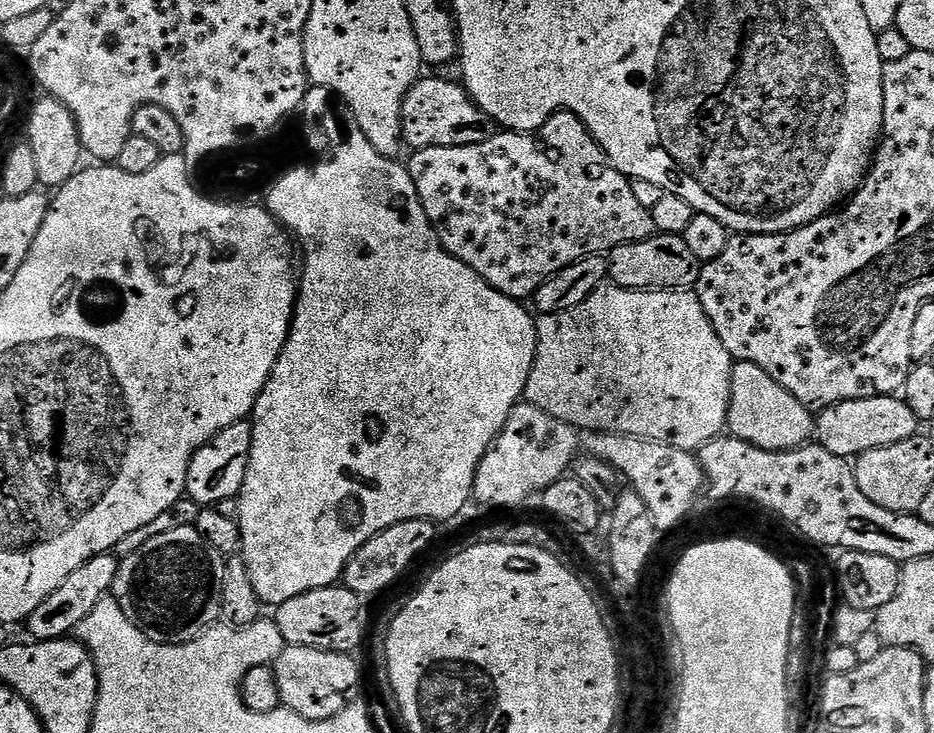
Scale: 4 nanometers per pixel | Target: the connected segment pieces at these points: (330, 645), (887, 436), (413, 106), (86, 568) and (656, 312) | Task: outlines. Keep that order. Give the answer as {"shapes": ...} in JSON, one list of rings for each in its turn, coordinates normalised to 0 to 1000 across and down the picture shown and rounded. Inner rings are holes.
{"shapes":[[[[367,799],[342,802],[319,810],[319,816],[310,816],[310,821],[302,821],[294,831],[293,844],[305,880],[332,881],[350,889],[377,892],[389,876],[390,855],[394,851],[390,842],[390,824],[387,814]]],[[[963,539],[937,540],[894,551],[881,558],[872,573],[873,599],[889,619],[905,625],[922,622],[927,614],[940,608],[957,608],[970,598],[982,593],[983,574],[979,559]]],[[[457,104],[446,109],[428,146],[428,184],[438,203],[507,199],[531,184],[533,171],[505,138],[496,113]]],[[[120,756],[102,759],[96,761],[96,767],[84,772],[84,778],[79,778],[79,783],[75,783],[75,789],[71,789],[71,794],[66,794],[66,799],[58,805],[58,810],[54,810],[54,816],[49,816],[49,821],[45,821],[45,827],[41,827],[36,838],[30,840],[28,855],[34,866],[31,869],[35,874],[76,869],[95,840],[96,832],[101,832],[101,827],[105,827],[105,821],[109,821],[109,816],[119,809],[127,776],[128,764]]],[[[648,385],[636,394],[632,407],[619,412],[619,417],[610,417],[610,423],[585,426],[574,437],[574,482],[572,499],[567,505],[565,524],[561,528],[564,550],[576,554],[585,565],[612,580],[618,587],[630,592],[643,589],[669,589],[672,595],[686,595],[693,600],[713,603],[717,608],[726,608],[730,614],[744,618],[756,603],[776,588],[779,576],[779,548],[784,525],[784,484],[773,472],[773,461],[764,456],[764,445],[760,445],[760,434],[756,434],[756,423],[752,423],[752,412],[747,412],[744,397],[725,396],[722,393],[664,393],[662,389]]]]}

